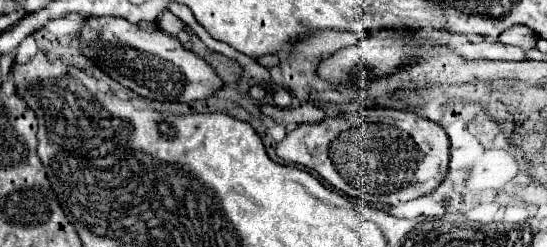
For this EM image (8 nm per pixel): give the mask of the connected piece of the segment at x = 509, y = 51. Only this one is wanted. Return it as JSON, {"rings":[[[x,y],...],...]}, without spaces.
{"rings":[[[481,42],[481,44],[467,44],[457,48],[457,52],[469,60],[485,58],[485,60],[527,60],[527,54],[519,46],[507,46],[503,42]]]}

